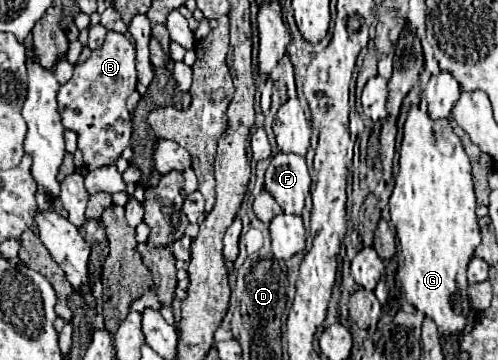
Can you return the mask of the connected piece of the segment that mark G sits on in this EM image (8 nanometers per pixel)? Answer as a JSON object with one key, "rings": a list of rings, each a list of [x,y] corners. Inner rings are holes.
{"rings":[[[422,103],[408,111],[390,215],[402,243],[404,267],[398,277],[408,303],[430,317],[442,337],[456,339],[472,311],[466,267],[480,245],[476,197],[470,159],[450,121],[430,119]]]}

